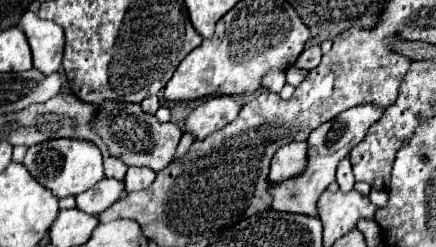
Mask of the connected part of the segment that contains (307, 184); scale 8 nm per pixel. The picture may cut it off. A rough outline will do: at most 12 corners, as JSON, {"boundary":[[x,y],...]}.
{"boundary":[[379,104],[341,112],[309,142],[309,168],[271,184],[271,208],[317,216],[339,160],[383,116]]}

